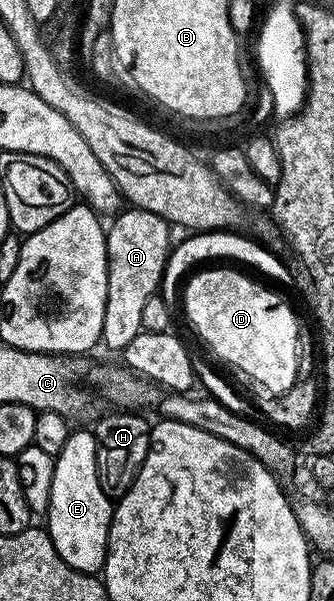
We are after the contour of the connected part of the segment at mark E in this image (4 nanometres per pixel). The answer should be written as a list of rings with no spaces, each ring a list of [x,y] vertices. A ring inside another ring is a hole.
[[[76,428],[55,458],[53,491],[45,514],[45,528],[57,547],[57,555],[82,573],[98,574],[107,558],[107,536],[111,526],[113,501],[101,491],[97,471],[97,451],[94,432]]]

